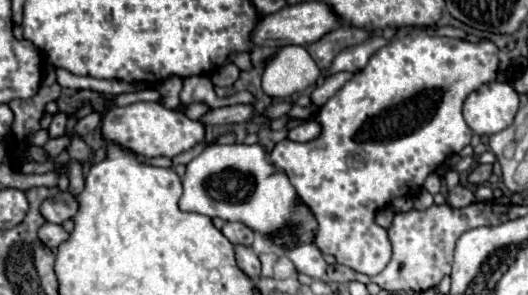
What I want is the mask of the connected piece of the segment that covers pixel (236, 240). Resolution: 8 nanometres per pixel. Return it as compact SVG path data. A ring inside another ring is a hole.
M226 222L222 228L222 234L232 242L232 244L244 244L250 246L254 240L254 232L242 224L242 222Z

